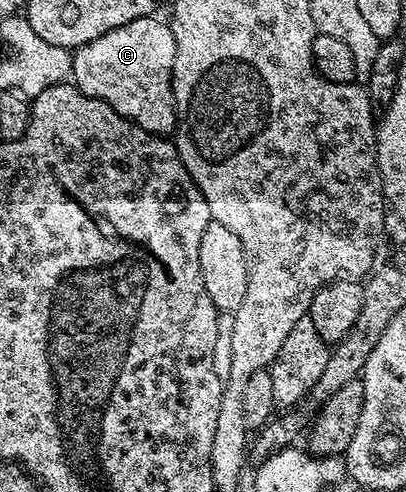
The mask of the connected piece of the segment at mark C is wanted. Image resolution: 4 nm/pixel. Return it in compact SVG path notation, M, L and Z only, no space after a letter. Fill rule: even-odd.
M159 16L134 19L117 29L106 31L98 39L81 45L72 53L71 80L77 89L99 101L105 101L118 115L130 119L147 133L168 135L176 128L176 104L172 90L172 68L176 58L176 44L172 26L167 20L159 21Z

